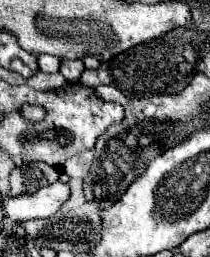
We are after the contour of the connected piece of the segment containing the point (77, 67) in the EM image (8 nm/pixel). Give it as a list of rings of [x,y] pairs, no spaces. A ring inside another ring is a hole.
[[[62,60],[60,72],[64,74],[64,78],[68,82],[76,82],[80,78],[80,74],[84,72],[84,62],[82,60]]]

